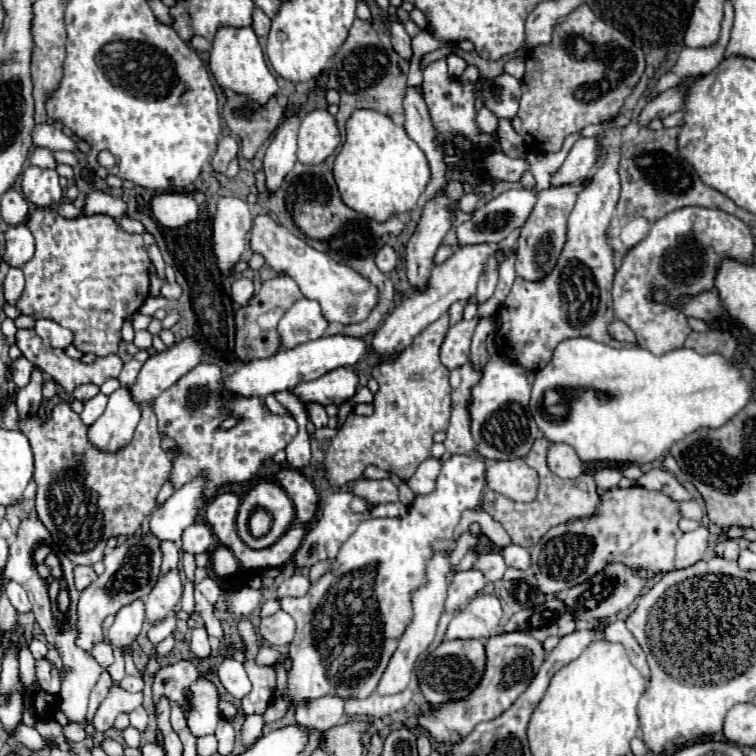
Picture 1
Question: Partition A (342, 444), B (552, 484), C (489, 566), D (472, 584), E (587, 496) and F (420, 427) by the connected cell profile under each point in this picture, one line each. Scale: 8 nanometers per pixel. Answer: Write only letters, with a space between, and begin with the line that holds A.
A F
B E
C
D

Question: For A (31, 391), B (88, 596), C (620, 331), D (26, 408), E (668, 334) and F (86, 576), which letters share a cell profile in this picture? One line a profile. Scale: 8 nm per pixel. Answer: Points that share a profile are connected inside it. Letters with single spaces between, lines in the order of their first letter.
A D
B
C
E
F

